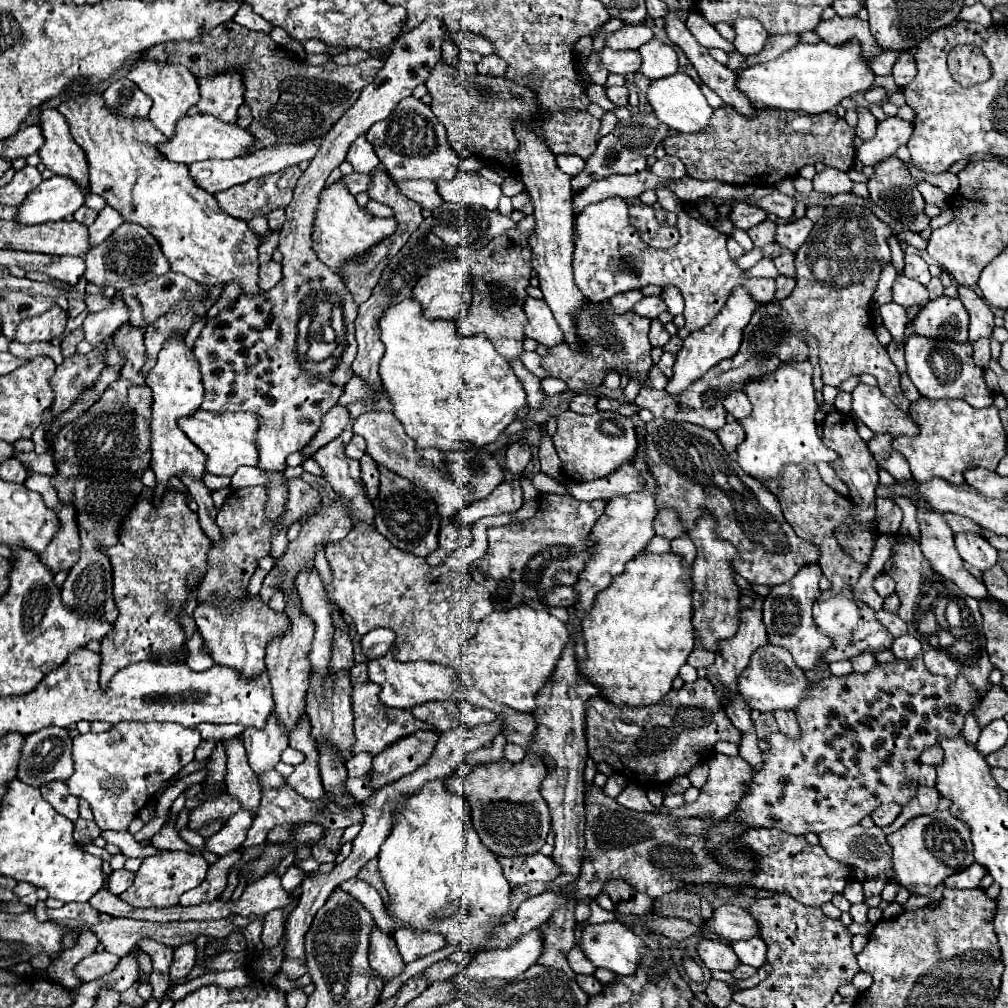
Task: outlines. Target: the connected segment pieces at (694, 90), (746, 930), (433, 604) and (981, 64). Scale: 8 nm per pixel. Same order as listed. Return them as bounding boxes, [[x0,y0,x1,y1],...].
[[646,73,714,133],[704,905,760,941],[326,521,536,753],[948,45,992,87]]

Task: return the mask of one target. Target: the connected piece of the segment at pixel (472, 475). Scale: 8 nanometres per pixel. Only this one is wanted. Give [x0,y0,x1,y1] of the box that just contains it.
[354,411,504,519]

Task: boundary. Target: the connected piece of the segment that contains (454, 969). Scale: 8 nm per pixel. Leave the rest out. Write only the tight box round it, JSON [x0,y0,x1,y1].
[424,959,462,983]

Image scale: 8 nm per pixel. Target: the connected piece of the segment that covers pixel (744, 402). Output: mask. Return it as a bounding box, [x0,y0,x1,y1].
[724,391,752,421]

